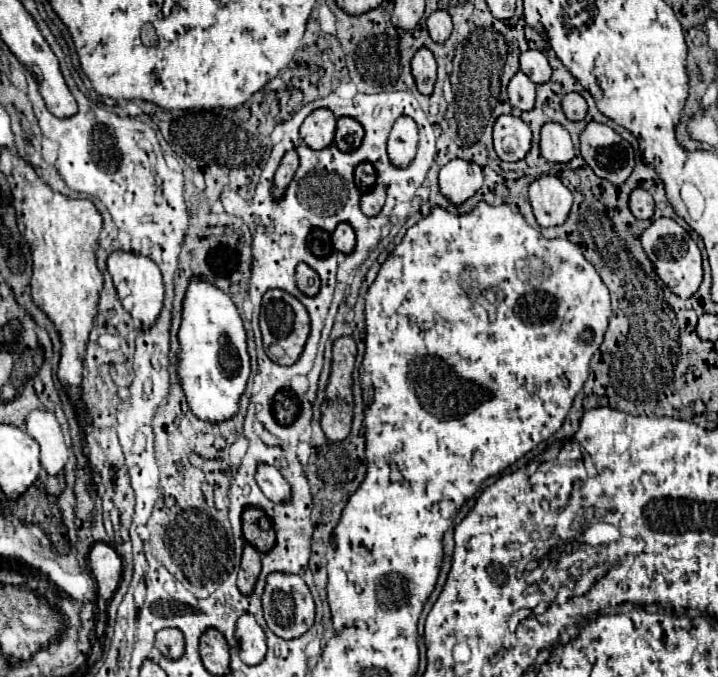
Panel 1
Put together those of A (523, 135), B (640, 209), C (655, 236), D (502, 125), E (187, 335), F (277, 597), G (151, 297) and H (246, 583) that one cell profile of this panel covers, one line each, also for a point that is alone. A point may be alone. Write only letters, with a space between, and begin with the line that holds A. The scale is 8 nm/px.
A D
B
C
E
F
G
H

